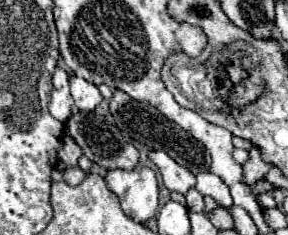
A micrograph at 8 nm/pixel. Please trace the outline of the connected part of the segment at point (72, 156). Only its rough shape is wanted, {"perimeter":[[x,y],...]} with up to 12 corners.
{"perimeter":[[64,134],[58,156],[66,168],[76,168],[80,146]]}

